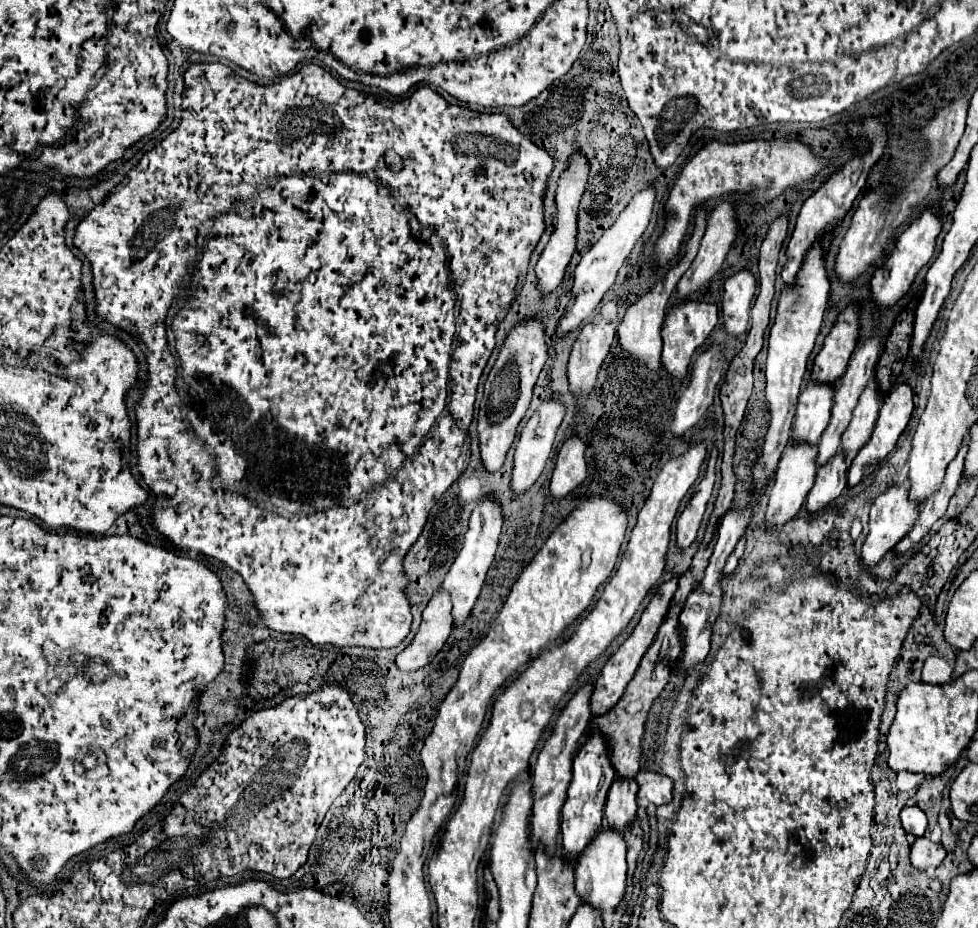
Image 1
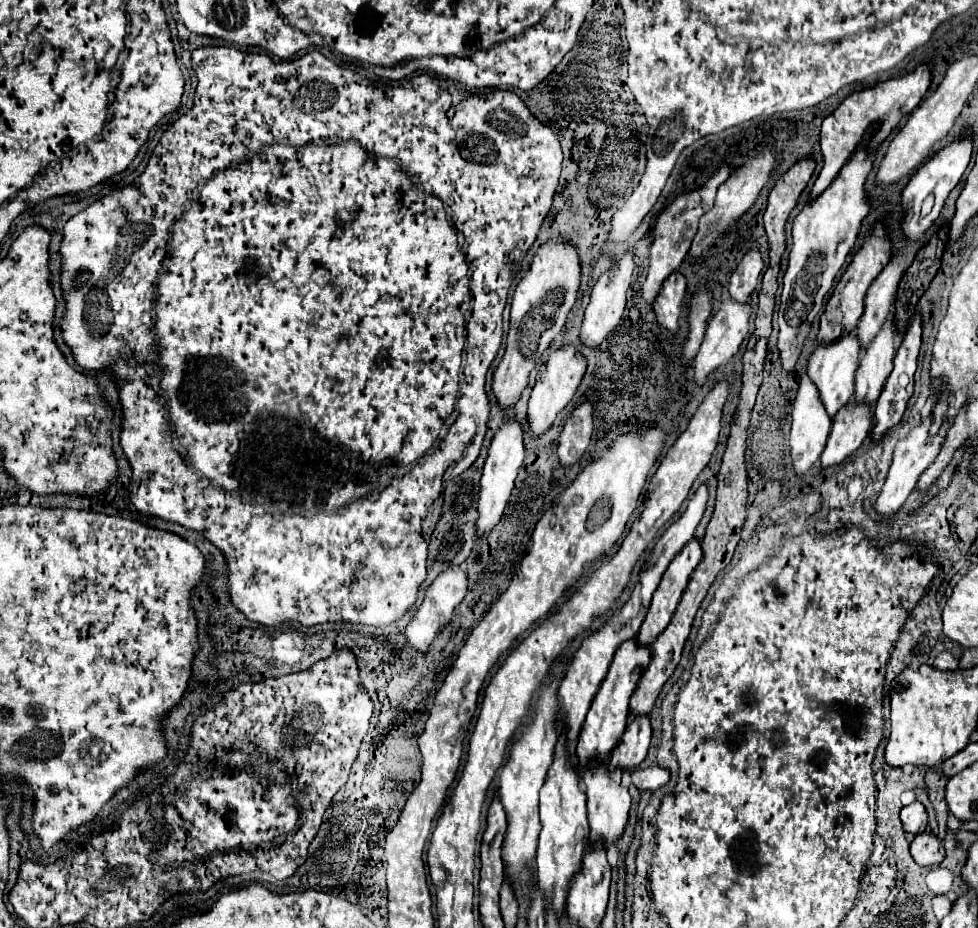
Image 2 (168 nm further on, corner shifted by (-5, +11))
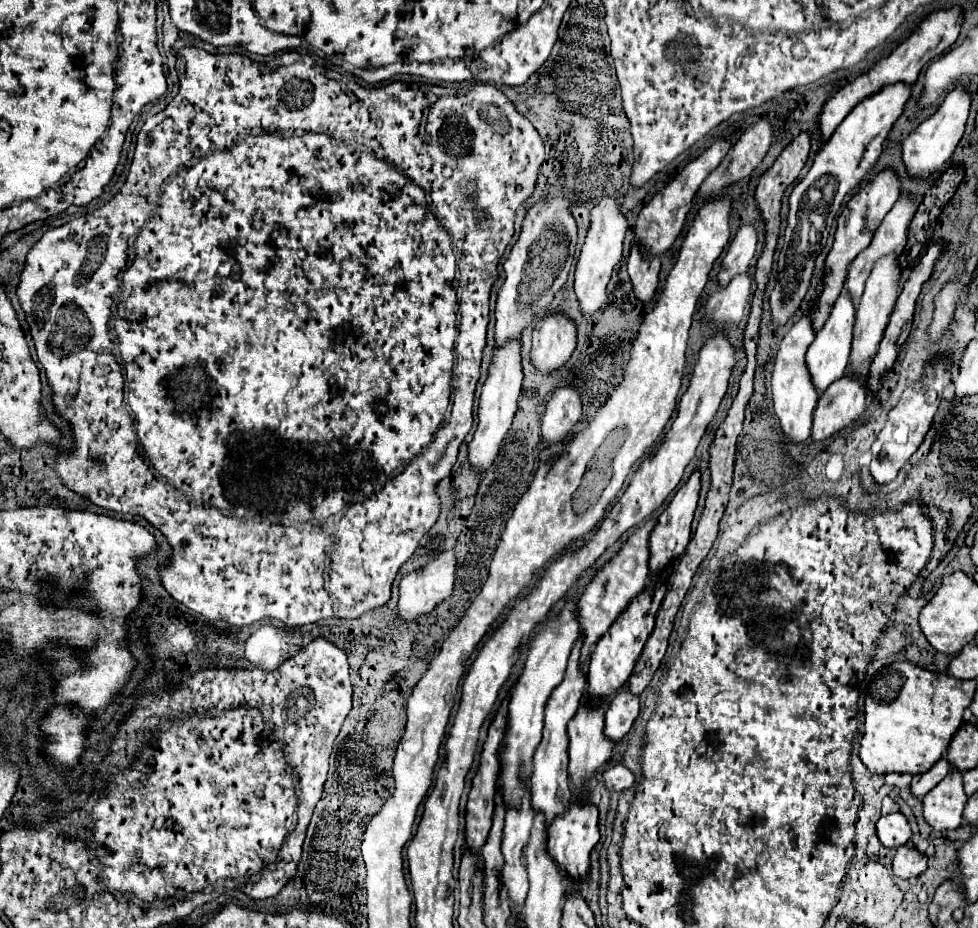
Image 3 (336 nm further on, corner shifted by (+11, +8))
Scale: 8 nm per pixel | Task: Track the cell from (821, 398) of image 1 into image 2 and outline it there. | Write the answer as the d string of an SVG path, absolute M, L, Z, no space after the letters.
M850 332L842 340L830 344L818 344L814 354L810 356L808 376L818 386L822 404L830 416L834 416L834 412L838 412L838 408L842 408L854 396L854 372L858 368L858 362L860 362L860 340L856 332Z

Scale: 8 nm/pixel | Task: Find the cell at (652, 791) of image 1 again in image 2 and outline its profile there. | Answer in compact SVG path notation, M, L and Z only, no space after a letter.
M650 766L650 768L636 768L630 772L632 776L632 784L638 788L638 790L656 790L656 788L662 788L670 774L666 768L660 768L660 766Z

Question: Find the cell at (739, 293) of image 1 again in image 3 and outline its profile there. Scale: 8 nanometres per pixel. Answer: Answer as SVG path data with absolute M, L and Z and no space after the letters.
M750 225L740 227L740 231L736 233L734 241L728 247L726 257L722 259L722 267L718 273L720 289L724 289L732 281L732 277L748 271L750 261L756 253L756 243L758 243L758 239L756 239L754 227L750 227Z

